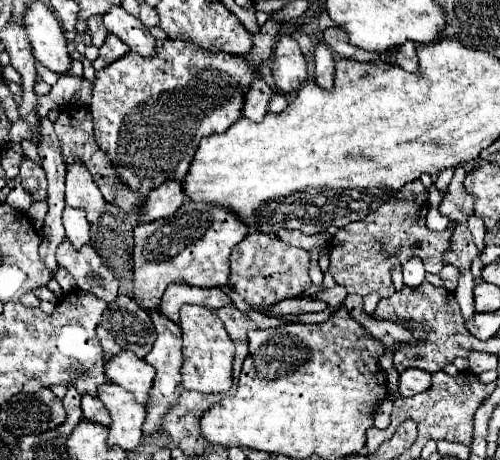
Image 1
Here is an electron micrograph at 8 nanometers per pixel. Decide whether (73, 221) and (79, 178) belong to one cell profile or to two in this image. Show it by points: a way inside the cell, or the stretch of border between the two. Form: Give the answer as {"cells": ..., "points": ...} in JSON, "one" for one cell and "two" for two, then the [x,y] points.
{"cells":"two","points":[[67,205],[71,206],[72,208],[83,208],[83,211],[86,211],[88,222],[91,223],[93,227]]}

